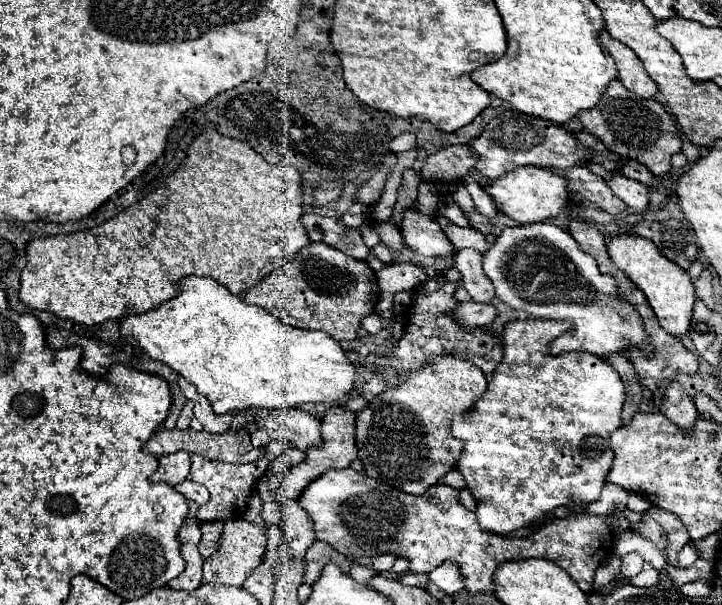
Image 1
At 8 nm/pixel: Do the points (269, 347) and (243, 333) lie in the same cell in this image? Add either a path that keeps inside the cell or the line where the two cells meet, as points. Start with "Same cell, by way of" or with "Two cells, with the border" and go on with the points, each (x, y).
Same cell, by way of (257, 337)

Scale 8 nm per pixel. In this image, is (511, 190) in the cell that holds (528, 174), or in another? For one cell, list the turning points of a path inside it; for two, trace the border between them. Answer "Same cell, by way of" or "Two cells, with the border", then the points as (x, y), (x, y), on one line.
Same cell, by way of (518, 181)

